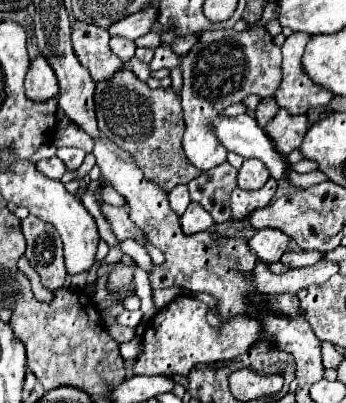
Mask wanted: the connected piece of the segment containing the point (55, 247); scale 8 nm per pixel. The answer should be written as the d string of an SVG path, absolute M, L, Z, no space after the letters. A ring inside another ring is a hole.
M27 216L21 220L21 230L27 240L25 256L37 268L41 284L47 290L61 288L69 274L65 272L63 264L63 244L53 224L47 224L35 216Z

